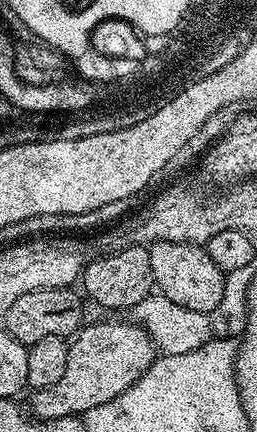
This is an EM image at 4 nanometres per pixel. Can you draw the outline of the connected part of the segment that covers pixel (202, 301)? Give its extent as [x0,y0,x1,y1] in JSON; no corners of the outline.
[149,240,226,314]

